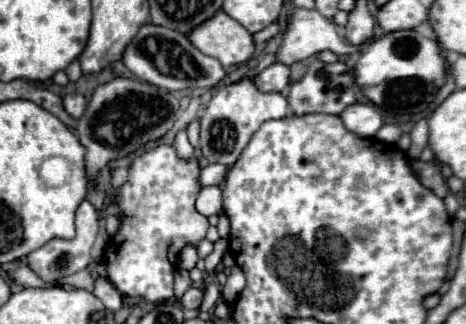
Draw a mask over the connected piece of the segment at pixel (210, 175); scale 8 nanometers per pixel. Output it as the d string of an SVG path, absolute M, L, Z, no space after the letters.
M212 163L212 165L208 165L208 167L202 169L202 173L200 173L200 183L202 183L204 187L208 187L208 185L222 185L224 179L226 179L226 173L228 173L228 167L226 167L226 165L222 165L222 163Z

